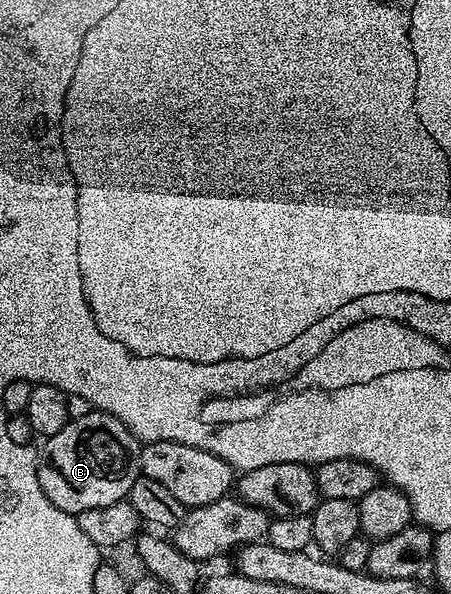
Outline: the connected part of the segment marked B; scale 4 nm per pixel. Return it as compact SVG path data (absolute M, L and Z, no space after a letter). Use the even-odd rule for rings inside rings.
M93 411L83 417L75 417L56 435L45 438L42 454L36 457L38 462L38 488L44 491L60 511L79 514L93 508L106 507L108 504L124 501L129 498L132 483L140 476L140 451L142 445L130 428L120 419L107 413Z

